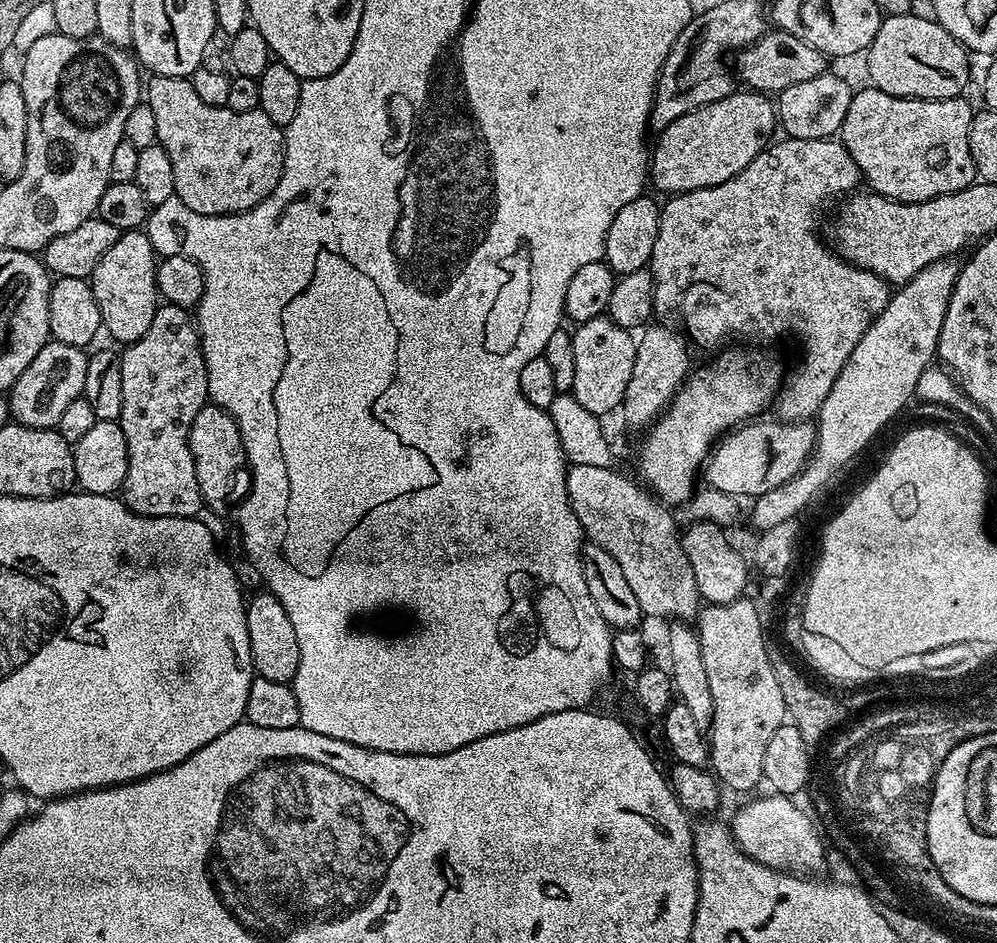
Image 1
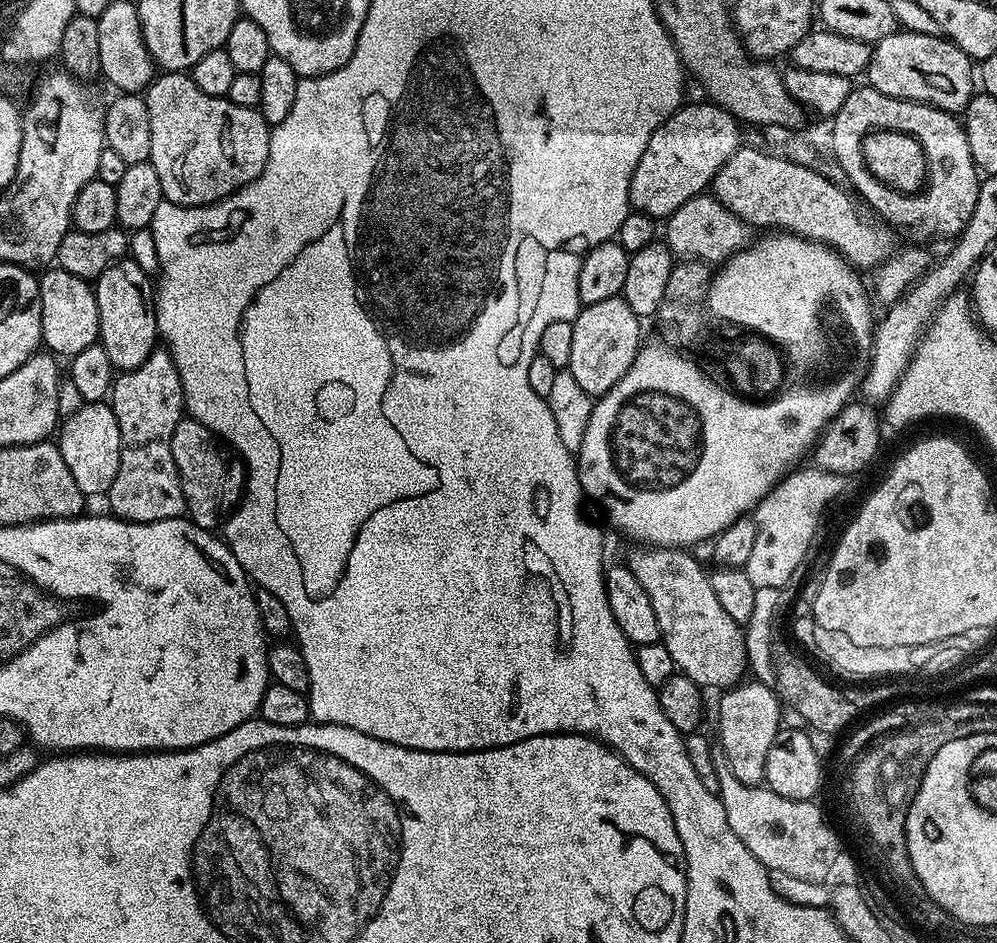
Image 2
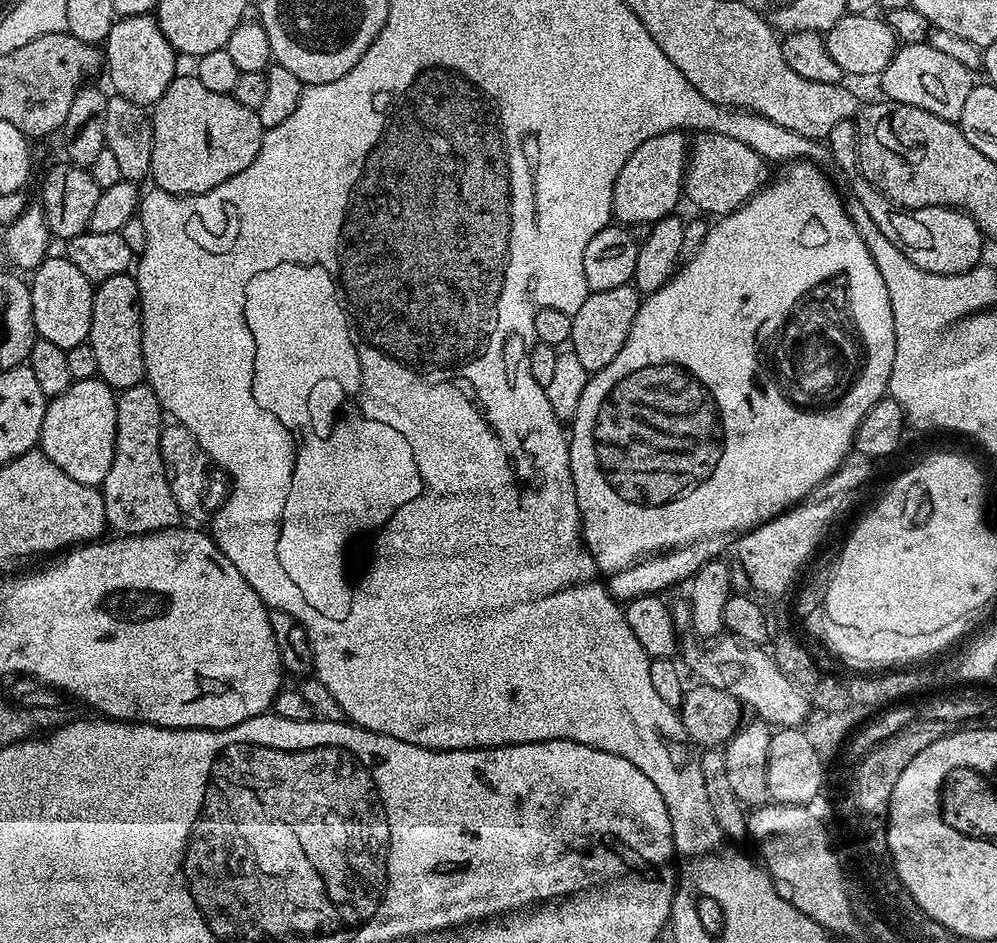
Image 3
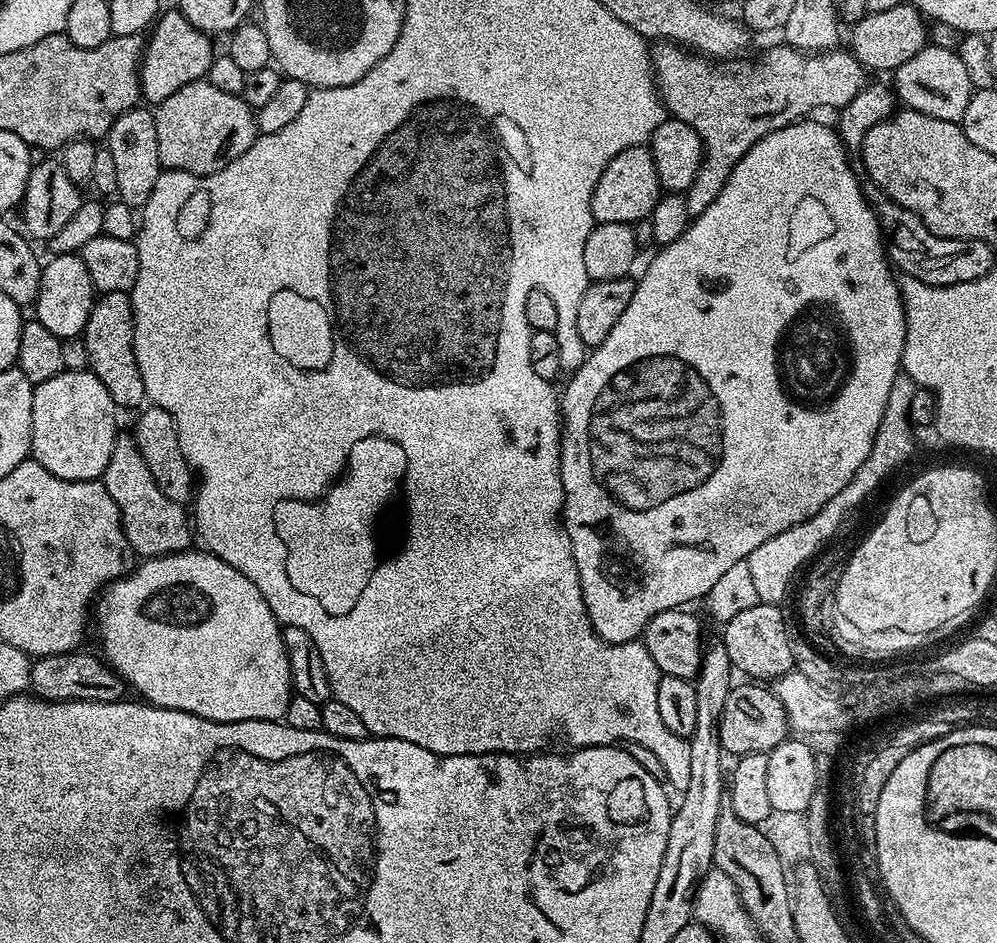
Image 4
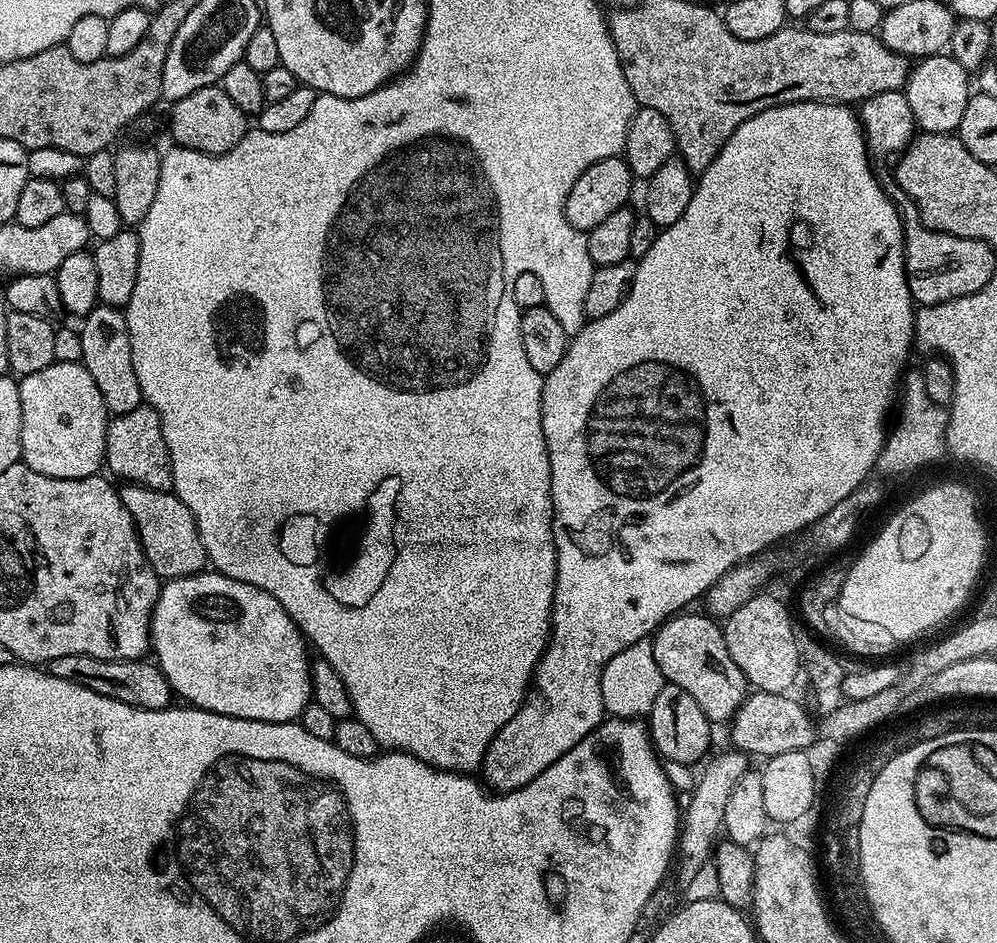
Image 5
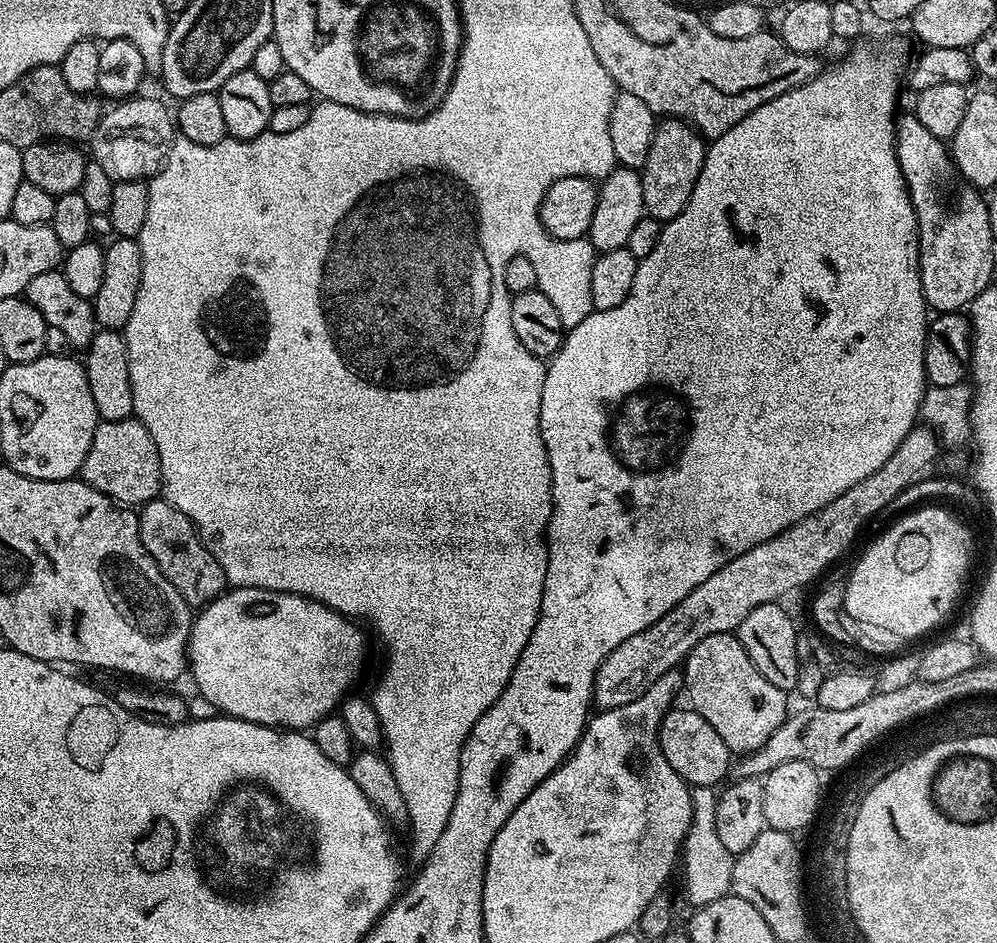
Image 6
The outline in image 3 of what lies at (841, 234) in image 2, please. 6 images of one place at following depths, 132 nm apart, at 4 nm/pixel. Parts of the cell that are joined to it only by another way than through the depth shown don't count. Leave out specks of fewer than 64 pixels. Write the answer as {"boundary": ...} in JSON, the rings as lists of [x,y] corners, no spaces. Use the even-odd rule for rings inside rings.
{"boundary":[[[696,132],[694,138],[696,141],[691,141],[687,153],[682,192],[694,207],[709,212],[704,213],[709,217],[719,218],[736,212],[769,179],[769,165],[757,152],[750,150],[746,142],[713,132]]]}

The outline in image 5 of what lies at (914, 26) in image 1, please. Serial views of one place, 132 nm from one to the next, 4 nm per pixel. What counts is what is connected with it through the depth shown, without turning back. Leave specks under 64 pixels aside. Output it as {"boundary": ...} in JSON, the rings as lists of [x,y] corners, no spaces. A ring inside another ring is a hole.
{"boundary":[[[951,54],[925,56],[920,64],[911,69],[908,83],[902,91],[910,102],[910,110],[916,119],[916,127],[921,133],[947,132],[955,133],[962,122],[962,114],[966,114],[966,102],[970,95],[968,80],[970,74],[962,66],[958,66]]]}

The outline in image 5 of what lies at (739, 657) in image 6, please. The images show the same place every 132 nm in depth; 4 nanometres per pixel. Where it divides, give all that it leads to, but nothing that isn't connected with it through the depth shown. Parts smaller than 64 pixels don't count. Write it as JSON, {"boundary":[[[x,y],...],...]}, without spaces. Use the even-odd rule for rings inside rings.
{"boundary":[[[685,610],[671,616],[656,629],[651,637],[654,662],[658,662],[658,670],[662,670],[667,683],[682,686],[682,690],[686,690],[686,694],[690,694],[690,698],[694,698],[694,702],[698,702],[698,706],[702,706],[709,721],[731,721],[732,715],[740,709],[742,702],[750,694],[748,679],[742,674],[742,670],[738,670],[738,662],[734,662],[734,658],[730,658],[730,650],[726,650],[723,627],[711,615],[699,616],[698,613],[692,611],[696,610]]]}

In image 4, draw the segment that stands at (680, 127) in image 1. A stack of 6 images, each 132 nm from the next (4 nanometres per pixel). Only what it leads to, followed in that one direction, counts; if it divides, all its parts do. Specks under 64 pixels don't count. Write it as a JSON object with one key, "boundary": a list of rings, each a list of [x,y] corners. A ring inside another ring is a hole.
{"boundary":[[[635,144],[607,161],[602,174],[596,178],[594,194],[590,198],[592,219],[596,224],[618,222],[634,225],[651,217],[661,195],[660,179],[654,170],[651,151],[644,144]]]}

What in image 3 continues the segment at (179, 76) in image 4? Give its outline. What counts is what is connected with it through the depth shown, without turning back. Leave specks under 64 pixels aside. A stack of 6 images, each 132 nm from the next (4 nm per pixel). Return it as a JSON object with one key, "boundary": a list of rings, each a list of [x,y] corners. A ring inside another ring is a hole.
{"boundary":[[[152,14],[147,16],[126,16],[117,19],[102,45],[102,60],[106,65],[106,72],[108,68],[108,80],[112,83],[111,91],[115,95],[141,106],[156,104],[158,98],[162,98],[166,86],[170,86],[170,82],[178,74],[178,68],[176,68],[178,53],[175,48],[172,48],[166,34],[160,29],[160,24],[156,21],[155,15]]]}

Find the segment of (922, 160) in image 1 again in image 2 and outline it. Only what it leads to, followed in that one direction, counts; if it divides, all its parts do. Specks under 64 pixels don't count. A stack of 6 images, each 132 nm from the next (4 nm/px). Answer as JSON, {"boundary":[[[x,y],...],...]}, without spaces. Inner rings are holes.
{"boundary":[[[870,86],[857,87],[842,102],[842,110],[831,117],[832,124],[832,152],[834,162],[842,166],[844,180],[854,189],[867,207],[881,221],[893,229],[901,228],[913,236],[913,241],[928,242],[924,240],[948,240],[959,236],[962,229],[970,222],[974,214],[974,205],[978,203],[978,190],[980,189],[981,173],[976,167],[974,158],[970,154],[970,142],[966,142],[966,130],[963,123],[953,113],[943,112],[929,104],[923,105],[924,128],[928,132],[936,132],[936,140],[944,144],[934,156],[934,167],[926,180],[926,187],[919,192],[899,192],[880,181],[868,169],[864,161],[864,140],[869,132],[892,126],[896,116],[892,112],[884,112],[886,98],[881,92],[876,92]],[[852,184],[853,185],[852,185]],[[856,187],[856,188],[855,188]],[[864,200],[865,201],[864,201]],[[872,208],[873,209],[872,209]],[[876,212],[877,213],[876,213]]]}

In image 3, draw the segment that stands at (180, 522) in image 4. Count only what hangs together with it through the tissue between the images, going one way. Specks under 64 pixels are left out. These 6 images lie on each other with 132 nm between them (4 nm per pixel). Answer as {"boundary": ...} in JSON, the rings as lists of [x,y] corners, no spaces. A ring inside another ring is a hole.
{"boundary":[[[147,382],[123,389],[116,397],[114,458],[110,462],[110,474],[106,474],[102,485],[108,528],[114,530],[113,533],[144,536],[147,532],[161,532],[181,523],[178,502],[174,502],[170,494],[160,449],[160,430],[165,427],[165,416]]]}

